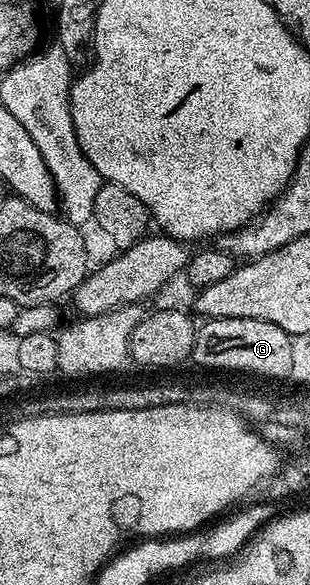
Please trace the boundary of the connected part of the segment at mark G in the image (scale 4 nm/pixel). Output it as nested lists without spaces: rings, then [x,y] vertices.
[[[212,318],[197,327],[192,358],[210,370],[239,370],[262,378],[285,379],[292,368],[292,346],[292,335],[268,320]]]

